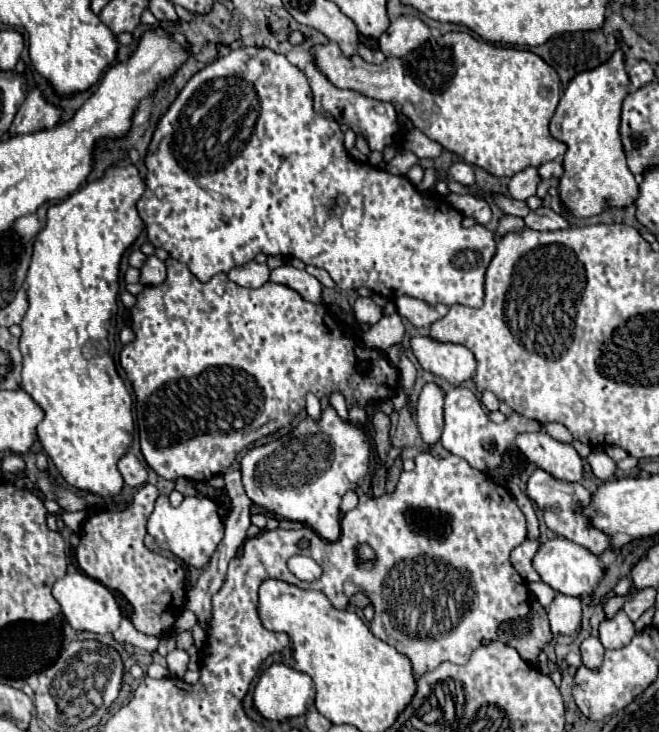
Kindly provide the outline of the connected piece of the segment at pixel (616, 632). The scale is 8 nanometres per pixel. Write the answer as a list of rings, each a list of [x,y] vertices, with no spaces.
[[[625,611],[615,613],[611,619],[603,619],[599,625],[599,639],[605,649],[621,649],[635,635],[635,625],[629,621]]]

